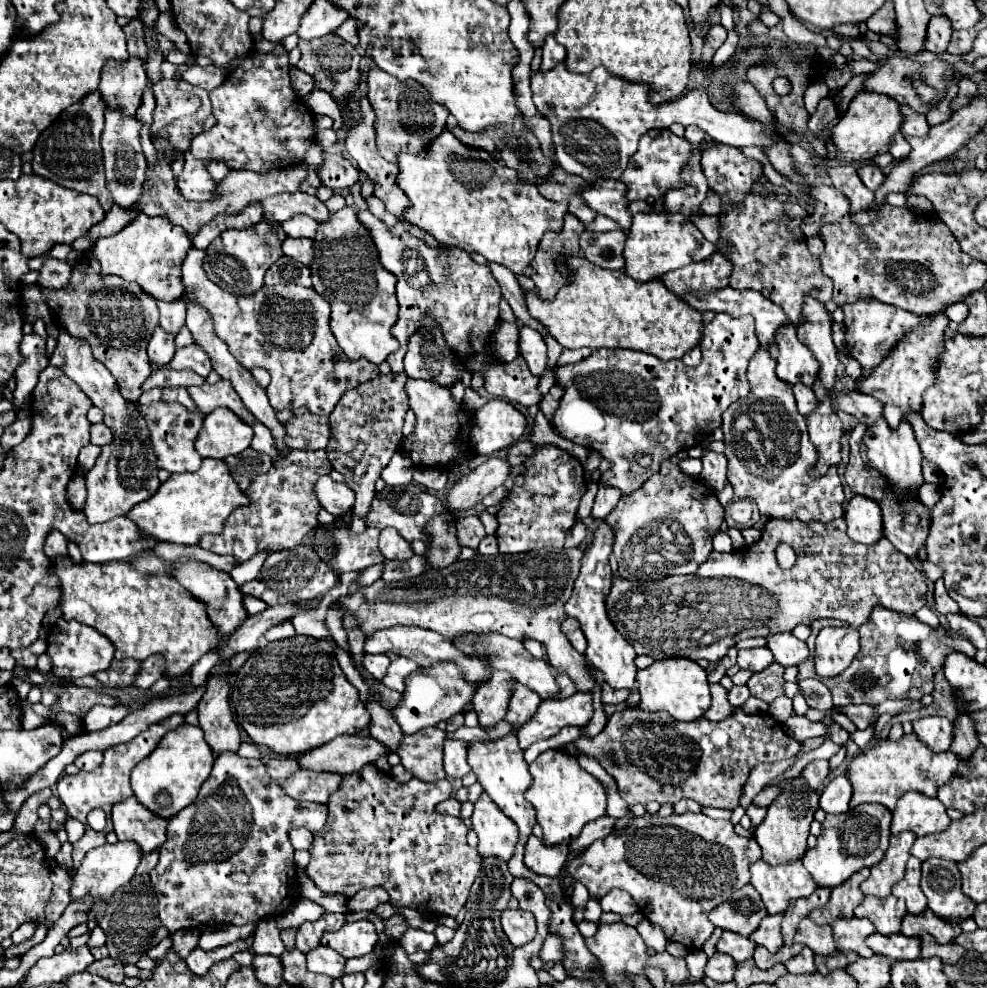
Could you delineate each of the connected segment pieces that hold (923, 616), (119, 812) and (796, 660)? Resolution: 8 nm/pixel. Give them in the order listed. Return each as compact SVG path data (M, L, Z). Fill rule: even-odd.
M924 605L918 613L916 613L916 619L918 621L924 621L924 623L928 623L930 627L938 627L940 625L940 621L938 621L938 617L936 617L936 613L928 607L928 605Z
M136 799L116 803L112 807L112 823L118 823L118 827L114 825L118 841L136 841L144 855L166 843L166 821L148 813ZM120 823L124 823L122 829Z
M776 633L768 637L768 649L772 651L774 659L784 667L800 665L810 655L806 643L796 639L792 633Z

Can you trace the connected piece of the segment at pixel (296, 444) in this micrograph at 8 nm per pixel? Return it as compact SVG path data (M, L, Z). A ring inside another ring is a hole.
M312 413L294 417L286 423L288 433L288 447L290 449L304 449L304 451L316 451L326 449L332 427L328 417L316 417Z

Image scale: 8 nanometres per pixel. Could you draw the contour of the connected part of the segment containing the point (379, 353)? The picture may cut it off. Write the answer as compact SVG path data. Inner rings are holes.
M350 207L332 213L332 221L328 221L328 225L320 225L314 251L314 263L310 265L312 283L316 293L332 305L330 329L340 349L352 361L362 357L374 365L384 363L386 357L400 347L396 337L390 333L398 317L394 295L396 277L380 265L372 239L364 233L364 227L356 221L356 213Z

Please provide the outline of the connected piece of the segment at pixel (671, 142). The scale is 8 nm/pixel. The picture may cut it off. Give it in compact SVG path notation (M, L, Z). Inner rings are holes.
M650 129L646 137L640 139L638 151L630 157L628 167L620 177L620 181L626 185L626 199L638 201L652 197L654 201L660 201L666 197L670 189L684 187L680 173L682 167L688 165L690 157L692 157L692 143L688 143L684 137L676 137L670 129Z

